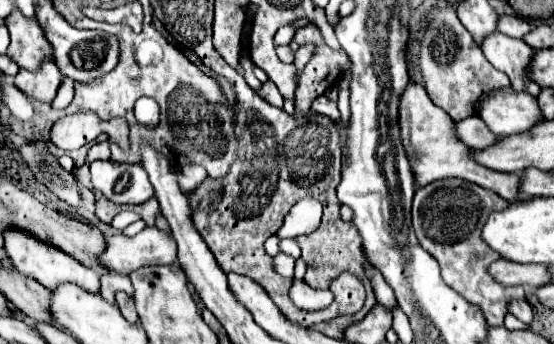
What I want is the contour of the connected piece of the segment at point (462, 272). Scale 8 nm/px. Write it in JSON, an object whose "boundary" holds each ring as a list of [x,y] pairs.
{"boundary":[[[442,179],[426,187],[416,189],[412,203],[412,225],[420,245],[440,263],[442,279],[456,293],[460,293],[468,303],[474,303],[482,309],[488,325],[502,325],[508,303],[512,299],[522,299],[524,287],[504,287],[498,285],[486,271],[486,267],[498,259],[498,255],[482,245],[478,233],[494,209],[502,209],[506,201],[494,191],[488,191],[480,185],[468,183],[464,179]]]}

